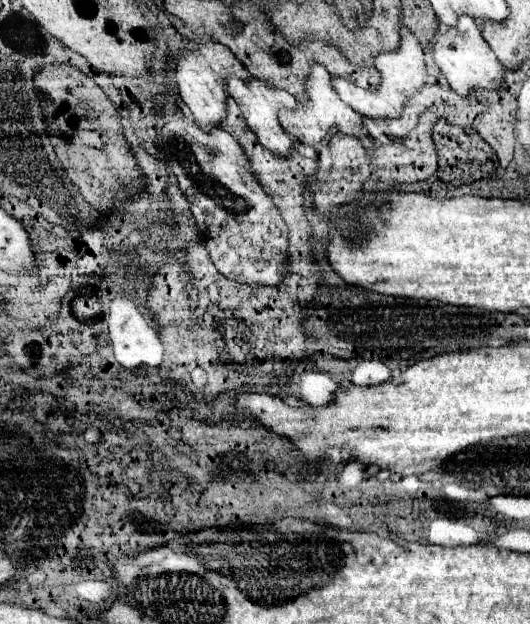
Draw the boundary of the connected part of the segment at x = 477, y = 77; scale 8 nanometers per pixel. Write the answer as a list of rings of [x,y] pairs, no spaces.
[[[462,16],[462,20],[458,20],[458,28],[438,28],[434,36],[432,56],[450,82],[452,90],[460,96],[470,96],[470,92],[474,90],[502,90],[504,86],[504,68],[500,60],[482,38],[478,24],[468,16]]]

